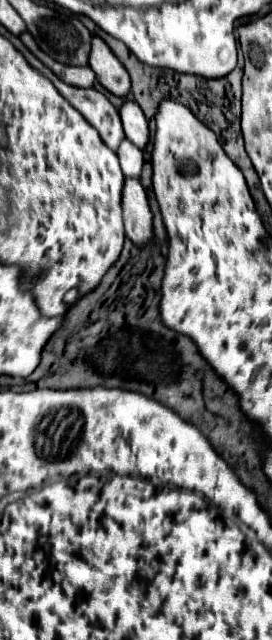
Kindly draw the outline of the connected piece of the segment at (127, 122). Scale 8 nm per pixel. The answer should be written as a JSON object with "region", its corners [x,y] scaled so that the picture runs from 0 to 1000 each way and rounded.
{"region":[[[456,159],[456,166],[441,169],[441,184],[449,184],[463,216],[478,216],[485,225],[529,234],[551,219],[551,200],[515,166],[500,159]]]}

